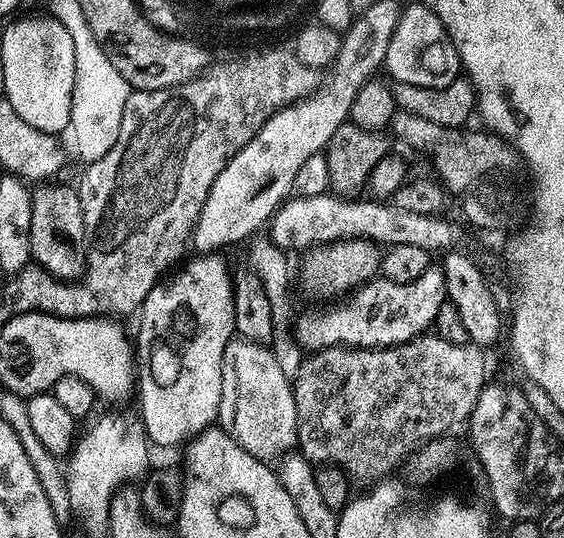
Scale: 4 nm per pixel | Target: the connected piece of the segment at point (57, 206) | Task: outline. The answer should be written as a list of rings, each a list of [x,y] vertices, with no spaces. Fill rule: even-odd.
[[[45,182],[31,192],[32,208],[30,209],[30,245],[32,246],[32,259],[45,267],[51,275],[61,281],[76,281],[84,273],[84,255],[82,248],[86,243],[86,232],[82,225],[82,205],[80,193],[75,186],[67,187],[64,183]]]

